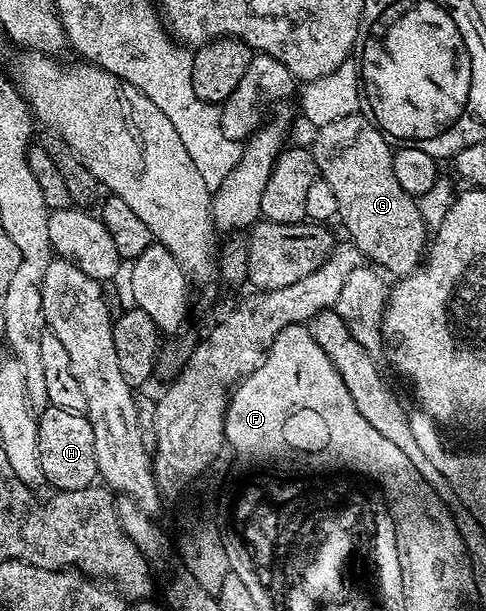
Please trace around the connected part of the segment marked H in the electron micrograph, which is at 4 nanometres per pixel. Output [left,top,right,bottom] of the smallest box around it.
[36,406,98,491]

